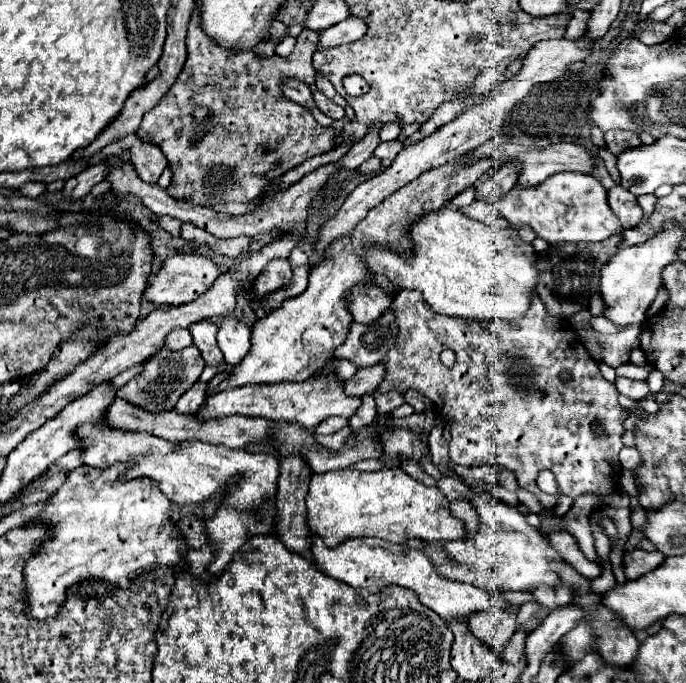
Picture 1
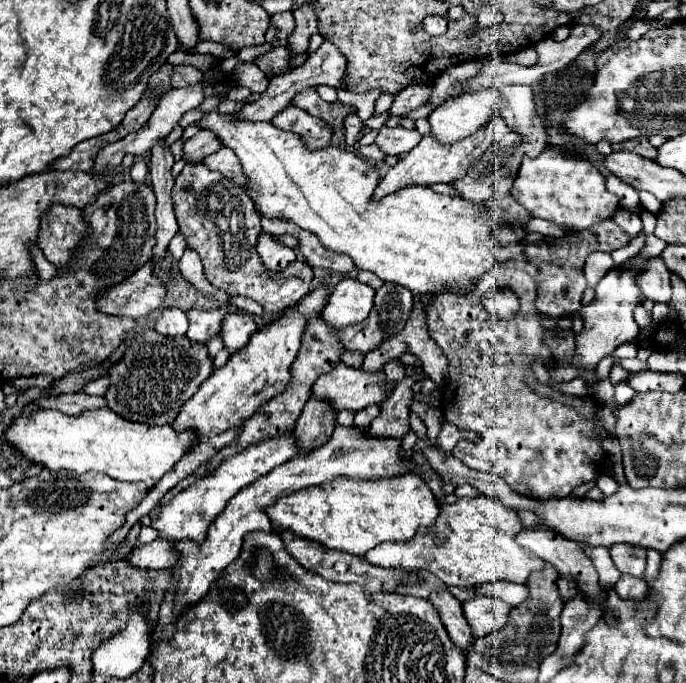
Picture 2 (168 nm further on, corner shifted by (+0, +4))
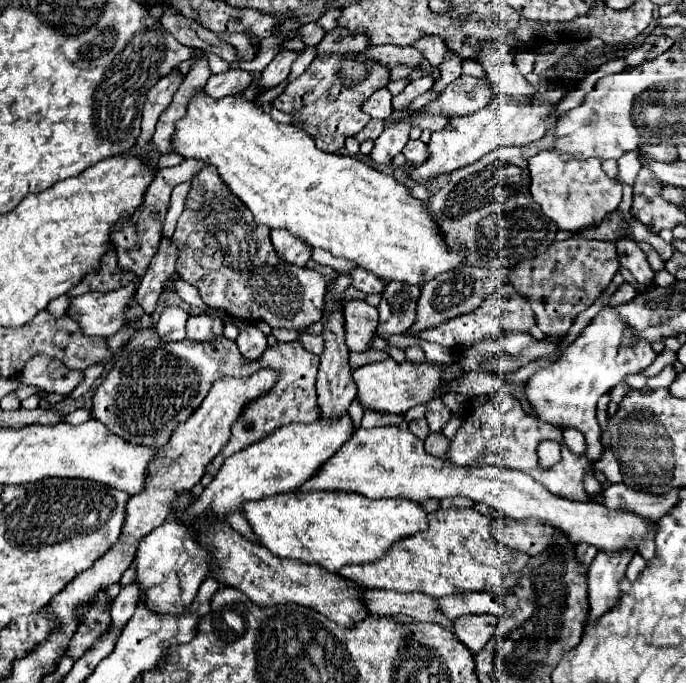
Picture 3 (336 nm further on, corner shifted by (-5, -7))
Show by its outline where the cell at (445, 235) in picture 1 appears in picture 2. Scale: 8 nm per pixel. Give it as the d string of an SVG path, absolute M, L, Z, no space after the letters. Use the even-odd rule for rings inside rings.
M217 108L203 114L197 126L215 132L221 146L231 148L237 154L243 174L247 176L245 190L261 216L295 222L301 230L315 234L327 250L349 254L359 270L369 270L385 282L403 284L413 294L427 294L445 286L469 288L495 266L493 254L497 242L493 238L491 222L483 218L479 206L459 196L435 194L427 186L413 184L387 194L381 200L373 200L373 190L379 184L379 170L349 150L337 146L309 150L295 132L279 130L271 122L245 122L235 114L221 114Z

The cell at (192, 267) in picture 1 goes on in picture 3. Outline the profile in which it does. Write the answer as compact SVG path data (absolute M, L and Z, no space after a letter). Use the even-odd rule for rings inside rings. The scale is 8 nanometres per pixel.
M128 283L108 293L84 293L70 299L68 313L74 317L84 335L110 337L126 325L126 311L136 293L136 285Z

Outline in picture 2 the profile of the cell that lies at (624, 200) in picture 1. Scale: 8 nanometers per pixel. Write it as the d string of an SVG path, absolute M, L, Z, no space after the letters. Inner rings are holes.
M619 210L615 216L613 216L615 224L623 228L623 232L629 236L629 240L637 238L643 230L643 224L641 224L641 218L639 214L631 214L631 212L625 212L625 210Z

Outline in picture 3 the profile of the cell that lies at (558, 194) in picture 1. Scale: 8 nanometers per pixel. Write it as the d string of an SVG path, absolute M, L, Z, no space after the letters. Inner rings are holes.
M540 151L538 155L528 159L528 169L530 169L530 195L534 199L534 203L540 205L542 213L552 219L558 229L566 229L566 231L578 231L578 229L586 229L590 225L600 223L610 211L616 211L620 201L622 201L622 185L614 179L610 179L602 167L598 159L564 159L562 153L558 151Z

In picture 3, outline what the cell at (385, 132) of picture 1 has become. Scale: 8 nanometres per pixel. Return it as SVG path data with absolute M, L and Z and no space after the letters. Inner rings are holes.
M450 51L450 57L444 59L444 63L438 67L440 69L440 79L434 81L434 87L430 91L440 93L444 89L444 85L448 85L450 81L456 81L462 75L462 67L460 65L462 65L462 59Z

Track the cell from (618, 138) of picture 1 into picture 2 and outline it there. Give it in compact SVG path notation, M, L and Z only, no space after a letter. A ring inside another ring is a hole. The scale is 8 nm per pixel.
M635 138L635 140L625 140L623 144L615 144L613 150L629 150L635 154L641 154L645 158L655 160L657 158L657 148L651 146L651 142L647 138Z

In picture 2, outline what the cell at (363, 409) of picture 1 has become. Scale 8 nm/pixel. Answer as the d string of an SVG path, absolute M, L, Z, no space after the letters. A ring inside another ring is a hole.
M369 406L369 408L361 410L361 412L357 412L357 414L355 414L355 426L359 426L359 428L367 428L367 426L371 424L371 420L377 418L379 412L381 412L379 406Z

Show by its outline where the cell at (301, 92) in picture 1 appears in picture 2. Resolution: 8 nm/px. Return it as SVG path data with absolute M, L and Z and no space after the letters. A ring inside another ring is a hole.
M277 46L277 48L271 48L267 54L263 56L257 56L253 58L253 62L265 72L265 74L285 74L287 72L287 64L289 64L289 52L285 46Z

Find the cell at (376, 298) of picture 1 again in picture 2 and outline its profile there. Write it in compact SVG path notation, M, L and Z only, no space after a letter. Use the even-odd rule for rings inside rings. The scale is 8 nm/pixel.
M343 278L331 292L321 318L335 330L341 330L349 324L359 324L369 316L373 308L373 296L375 290L371 286L361 284L355 278Z

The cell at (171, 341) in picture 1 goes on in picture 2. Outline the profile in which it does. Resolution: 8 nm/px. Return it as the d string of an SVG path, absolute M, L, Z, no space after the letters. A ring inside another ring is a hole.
M165 308L155 322L155 330L163 336L185 336L187 316L179 308Z

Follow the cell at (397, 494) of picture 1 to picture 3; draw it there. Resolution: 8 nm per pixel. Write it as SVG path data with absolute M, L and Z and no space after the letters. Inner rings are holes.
M346 491L280 493L244 503L242 513L256 531L258 541L274 555L316 563L330 573L352 563L374 563L400 539L428 529L428 513L412 499L368 499Z

